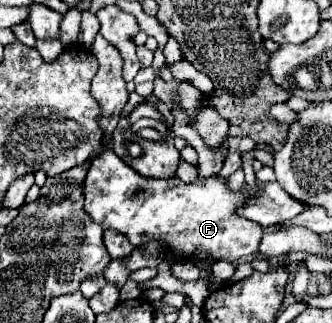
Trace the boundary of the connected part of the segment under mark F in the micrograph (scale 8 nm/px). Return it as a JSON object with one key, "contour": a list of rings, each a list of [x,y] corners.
{"contour":[[[106,149],[98,157],[92,159],[90,169],[84,177],[84,211],[92,217],[94,223],[102,225],[102,229],[114,229],[124,233],[134,247],[142,247],[150,241],[166,243],[168,249],[182,255],[182,259],[226,259],[226,261],[238,261],[242,257],[248,257],[258,251],[258,243],[262,239],[262,227],[254,221],[236,217],[234,209],[244,199],[244,191],[230,191],[226,187],[224,179],[210,177],[206,181],[198,179],[192,185],[182,183],[178,177],[172,181],[156,181],[140,177],[130,165],[120,161],[112,149]]]}

